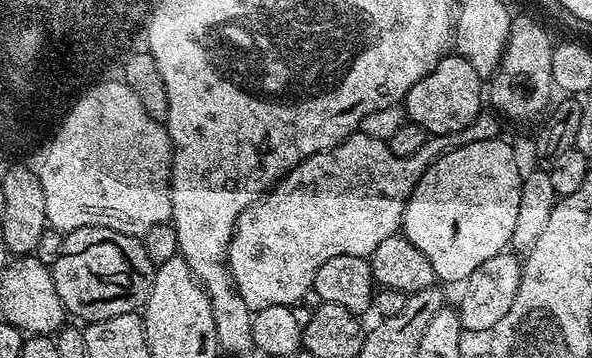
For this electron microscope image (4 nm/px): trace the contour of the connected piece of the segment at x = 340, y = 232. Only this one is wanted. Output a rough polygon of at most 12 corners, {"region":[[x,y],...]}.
{"region":[[359,130],[238,215],[252,310],[294,306],[371,256],[442,136],[400,158]]}

